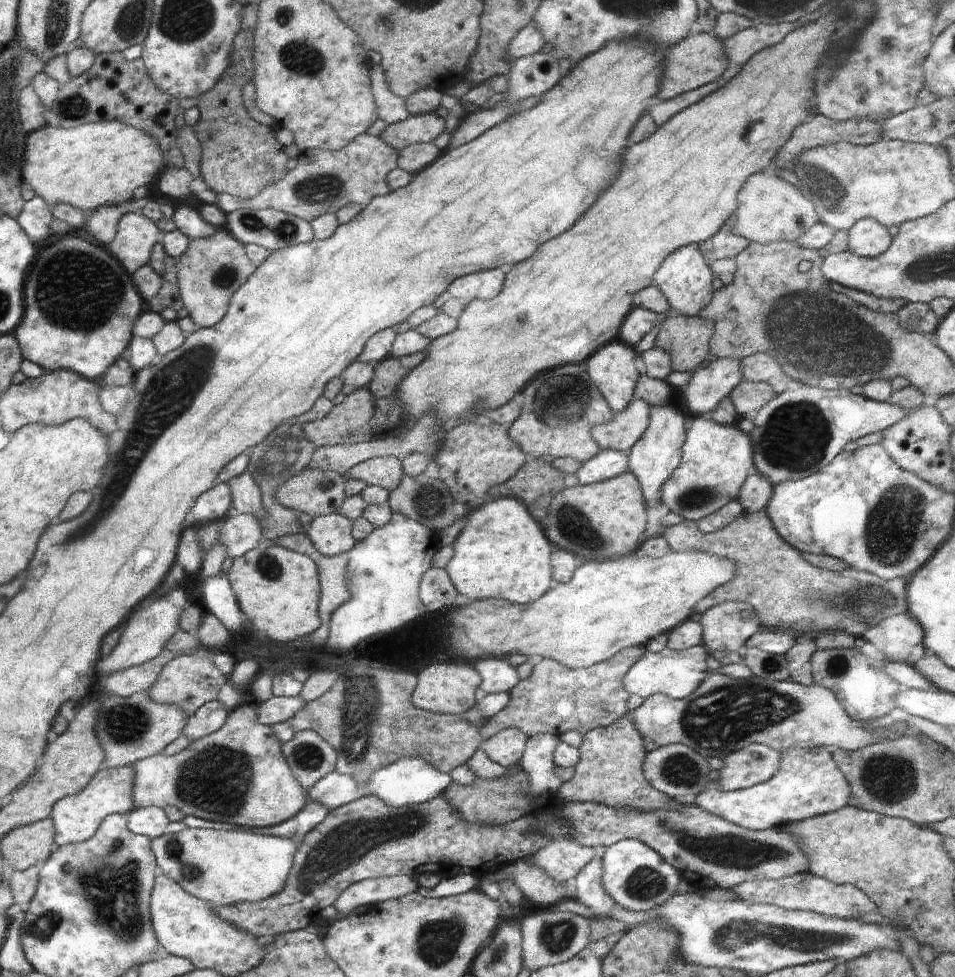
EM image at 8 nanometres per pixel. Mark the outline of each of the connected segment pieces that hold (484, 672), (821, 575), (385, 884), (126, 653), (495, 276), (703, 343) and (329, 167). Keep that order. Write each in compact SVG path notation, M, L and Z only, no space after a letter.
M482 658L471 663L473 668L481 674L480 690L485 695L509 693L518 684L517 668L510 665L504 658Z
M765 510L744 512L727 527L709 533L698 530L694 521L684 519L676 526L666 527L663 538L668 538L672 550L704 550L734 562L734 578L706 596L696 606L698 613L720 602L742 602L754 608L764 629L783 631L794 637L818 631L839 631L858 638L884 618L909 610L907 581L884 581L851 567L842 572L817 568L780 537Z
M405 875L365 879L362 884L354 884L354 888L346 892L346 896L338 898L338 904L334 904L334 912L344 918L360 906L375 905L414 894L418 887L416 879Z
M160 598L156 602L152 602L148 608L140 610L138 614L132 616L132 626L128 622L124 634L120 638L120 642L115 651L108 656L102 658L102 664L98 664L98 676L108 676L114 670L126 670L130 666L145 664L146 662L156 659L165 649L166 643L177 634L181 626L181 618L184 615L182 608L176 608L174 604L170 604L170 600Z
M500 268L486 270L454 280L448 289L450 296L468 304L474 299L494 298L504 286L504 272Z
M674 312L666 313L666 318L662 320L662 326L658 328L654 347L670 354L673 371L694 373L710 353L709 343L714 328L712 320L682 316L682 314Z
M363 133L338 152L302 152L297 164L285 179L270 184L261 194L248 202L250 209L273 209L289 213L310 224L320 216L338 213L348 204L364 208L378 196L389 194L388 177L400 161L398 151L390 148L380 136Z

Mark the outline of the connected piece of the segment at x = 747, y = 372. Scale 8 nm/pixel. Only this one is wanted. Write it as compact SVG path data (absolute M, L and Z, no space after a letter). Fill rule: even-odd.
M752 354L740 360L742 366L742 380L748 382L766 382L774 388L776 394L782 394L786 390L791 390L795 386L790 377L786 376L776 360L768 354Z

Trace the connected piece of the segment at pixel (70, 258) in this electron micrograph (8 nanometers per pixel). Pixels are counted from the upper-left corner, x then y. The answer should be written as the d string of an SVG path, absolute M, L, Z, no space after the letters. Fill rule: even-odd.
M67 234L52 238L40 248L30 280L26 280L26 320L13 336L23 359L32 361L46 371L63 369L87 380L101 380L106 370L122 356L132 338L134 322L142 312L142 298L136 292L130 274L106 250L78 236Z

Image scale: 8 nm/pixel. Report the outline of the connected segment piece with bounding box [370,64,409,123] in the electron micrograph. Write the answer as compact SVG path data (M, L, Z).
M374 64L372 72L370 72L370 80L372 80L374 102L378 106L380 118L387 123L398 123L408 118L409 113L405 106L405 100L390 91L380 64Z

